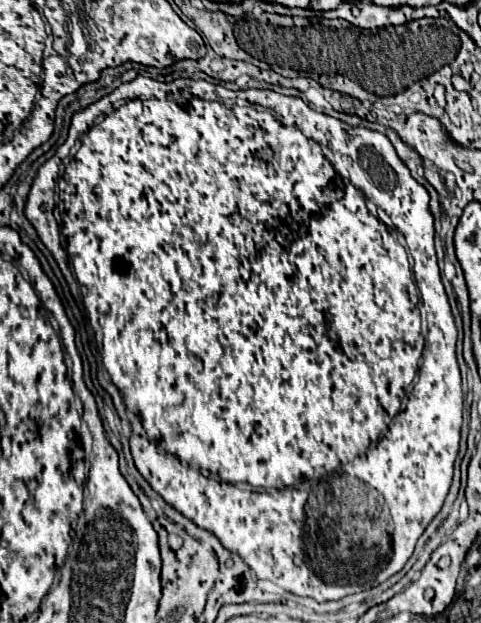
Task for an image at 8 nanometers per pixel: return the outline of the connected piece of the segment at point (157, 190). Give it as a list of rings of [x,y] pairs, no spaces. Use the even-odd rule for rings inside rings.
[[[138,75],[138,77],[136,77],[136,79],[134,79],[134,81],[130,81],[130,83],[123,83],[123,84],[122,84],[122,85],[121,85],[121,86],[120,86],[120,87],[118,87],[118,88],[117,88],[117,89],[115,89],[115,90],[114,90],[114,91],[113,91],[113,92],[112,92],[112,93],[111,93],[111,94],[109,94],[109,95],[106,95],[106,96],[104,96],[104,97],[103,97],[103,98],[101,98],[101,99],[100,99],[100,100],[99,100],[99,101],[97,101],[97,102],[95,102],[95,103],[93,103],[93,104],[91,104],[91,105],[89,105],[89,106],[88,106],[88,107],[87,107],[87,108],[86,108],[86,109],[84,109],[84,110],[81,110],[81,111],[78,111],[78,112],[76,112],[76,113],[75,113],[75,114],[74,114],[74,115],[73,115],[73,116],[72,116],[72,120],[71,120],[71,124],[70,124],[70,127],[69,127],[69,131],[68,131],[68,137],[67,137],[67,139],[66,139],[66,141],[65,141],[65,143],[64,143],[64,144],[63,144],[63,145],[61,145],[61,146],[59,146],[59,148],[58,148],[58,149],[57,149],[57,151],[56,151],[56,154],[55,154],[55,155],[54,155],[54,156],[53,156],[53,157],[52,157],[52,158],[50,158],[50,159],[49,159],[49,160],[48,160],[48,161],[46,161],[46,162],[45,162],[45,163],[44,163],[44,164],[43,164],[43,165],[42,165],[42,166],[41,166],[41,167],[40,167],[40,168],[39,168],[39,170],[38,170],[38,172],[37,172],[37,174],[36,174],[36,177],[35,177],[35,179],[34,179],[34,181],[33,181],[33,183],[32,183],[32,185],[31,185],[31,189],[30,189],[30,192],[29,192],[29,193],[28,193],[28,199],[26,199],[26,205],[24,205],[24,215],[26,215],[26,219],[28,219],[28,221],[30,221],[30,223],[32,223],[32,225],[34,225],[34,229],[36,229],[36,231],[38,231],[38,237],[40,237],[40,241],[42,241],[42,243],[44,243],[44,245],[46,245],[46,249],[48,249],[48,251],[50,251],[50,253],[52,253],[52,255],[53,255],[53,257],[54,257],[54,259],[56,259],[56,263],[57,263],[57,264],[58,264],[58,267],[59,267],[59,268],[60,268],[60,270],[61,270],[61,272],[62,272],[62,274],[63,274],[63,276],[64,276],[64,277],[65,277],[65,280],[66,280],[66,282],[67,282],[67,283],[68,283],[68,286],[69,286],[69,289],[70,289],[70,292],[71,292],[71,293],[72,293],[72,296],[73,296],[73,298],[74,298],[74,299],[75,299],[75,301],[78,301],[78,302],[77,302],[77,304],[78,304],[78,305],[79,305],[79,306],[82,306],[82,305],[83,305],[83,303],[82,303],[82,301],[84,301],[84,307],[86,307],[86,311],[88,311],[88,319],[90,319],[90,325],[92,325],[92,329],[94,329],[94,337],[96,337],[96,343],[100,343],[100,345],[102,345],[102,361],[101,361],[101,357],[100,357],[100,354],[99,354],[99,352],[98,352],[98,351],[96,351],[96,353],[97,353],[97,354],[96,354],[96,355],[95,355],[95,356],[96,356],[96,359],[97,359],[97,362],[98,362],[98,373],[97,373],[97,378],[98,378],[98,381],[99,381],[99,383],[100,383],[100,385],[102,385],[102,387],[104,387],[104,389],[106,389],[106,391],[108,391],[108,393],[110,393],[110,397],[111,397],[111,398],[112,398],[112,400],[113,400],[113,403],[114,403],[114,407],[115,407],[115,409],[116,409],[116,411],[117,411],[117,413],[118,413],[118,415],[119,415],[119,416],[120,416],[120,418],[122,418],[122,419],[126,419],[126,407],[128,407],[128,409],[130,409],[130,411],[132,411],[132,413],[134,413],[134,415],[136,415],[136,419],[138,419],[138,421],[140,421],[140,423],[142,423],[142,427],[144,427],[144,431],[146,431],[146,435],[148,435],[148,438],[146,438],[146,437],[143,437],[143,436],[135,436],[135,435],[132,435],[132,436],[131,436],[131,437],[130,437],[130,439],[129,439],[129,445],[130,445],[130,449],[132,449],[132,457],[134,457],[134,465],[136,465],[136,469],[138,469],[138,471],[140,471],[140,473],[142,473],[142,477],[144,477],[144,479],[146,479],[146,481],[148,481],[148,483],[150,483],[150,487],[152,487],[152,489],[154,489],[154,491],[156,491],[156,493],[158,493],[158,495],[160,495],[160,497],[162,497],[162,499],[164,499],[164,501],[166,501],[166,503],[168,503],[168,505],[172,505],[172,507],[174,507],[174,509],[176,509],[176,511],[180,511],[180,513],[182,513],[182,515],[184,515],[184,517],[188,517],[188,519],[190,519],[190,521],[194,521],[194,523],[196,523],[196,525],[198,525],[198,527],[202,527],[202,529],[206,529],[206,531],[210,531],[210,533],[212,533],[212,535],[216,535],[216,537],[218,537],[218,541],[220,541],[220,543],[222,543],[222,545],[224,545],[224,547],[226,547],[226,549],[228,549],[228,551],[234,551],[234,553],[238,553],[238,555],[240,555],[240,557],[242,557],[242,559],[244,559],[244,561],[246,561],[246,563],[248,563],[248,565],[250,565],[250,567],[252,567],[252,569],[254,569],[254,573],[256,573],[256,575],[258,575],[258,579],[268,579],[268,581],[272,581],[272,583],[276,583],[276,585],[278,585],[278,587],[282,587],[282,589],[284,589],[284,591],[288,591],[288,593],[294,593],[294,595],[300,595],[300,597],[312,597],[312,599],[314,599],[314,601],[332,601],[332,599],[340,599],[340,597],[344,597],[344,595],[332,595],[332,593],[334,593],[334,585],[346,585],[346,583],[352,583],[352,585],[354,585],[354,583],[360,583],[360,579],[362,579],[362,575],[364,575],[364,565],[362,565],[362,549],[366,549],[366,547],[368,547],[368,565],[384,565],[384,561],[388,561],[388,557],[390,557],[390,561],[388,561],[388,565],[386,565],[386,567],[384,567],[384,569],[382,569],[382,573],[380,573],[380,575],[378,575],[378,579],[376,579],[376,583],[382,583],[382,581],[386,581],[386,579],[388,579],[388,577],[390,577],[390,575],[394,575],[394,573],[398,573],[398,571],[400,571],[400,569],[402,569],[402,567],[404,567],[404,565],[406,565],[406,561],[408,561],[408,559],[410,559],[410,555],[412,555],[412,551],[414,551],[414,545],[416,545],[416,541],[418,541],[418,537],[420,537],[420,535],[422,535],[422,531],[424,531],[424,529],[426,529],[426,523],[430,523],[430,521],[432,521],[432,519],[434,519],[434,515],[436,515],[436,513],[438,513],[438,511],[440,511],[440,509],[442,509],[442,505],[444,505],[444,499],[446,499],[446,495],[448,495],[448,489],[450,489],[450,483],[452,483],[452,478],[453,478],[453,471],[454,471],[454,463],[455,463],[455,460],[456,460],[456,455],[458,455],[458,450],[459,450],[459,442],[460,442],[460,436],[461,436],[461,427],[462,427],[462,379],[461,379],[461,373],[460,373],[460,369],[459,369],[459,365],[458,365],[458,363],[456,363],[456,323],[454,323],[454,315],[452,315],[452,311],[450,311],[450,303],[448,303],[448,297],[446,297],[446,291],[444,291],[444,285],[442,285],[442,281],[440,281],[440,269],[438,269],[438,259],[436,259],[436,251],[434,251],[434,217],[432,217],[432,213],[430,213],[430,205],[428,205],[428,203],[430,203],[430,195],[428,195],[428,191],[426,191],[426,187],[424,187],[424,185],[420,185],[420,183],[418,183],[418,181],[416,181],[416,179],[414,179],[414,177],[412,177],[412,175],[410,175],[410,169],[408,169],[408,167],[406,167],[406,165],[404,165],[404,163],[402,163],[402,159],[400,159],[400,157],[398,157],[398,153],[396,153],[396,149],[394,149],[394,147],[392,147],[392,143],[390,143],[390,139],[388,139],[388,137],[386,137],[386,135],[382,135],[382,133],[378,133],[378,131],[372,131],[372,129],[368,129],[368,127],[350,127],[350,125],[346,125],[346,123],[340,123],[340,121],[338,121],[338,119],[334,119],[334,117],[330,117],[330,115],[326,115],[326,113],[318,113],[318,111],[314,111],[314,109],[310,109],[310,107],[308,107],[308,105],[306,105],[306,103],[304,103],[304,101],[302,101],[302,99],[300,99],[300,97],[286,97],[286,95],[280,95],[280,93],[276,93],[276,91],[270,91],[270,89],[246,89],[246,91],[230,91],[230,89],[226,89],[226,87],[222,87],[222,85],[212,85],[212,83],[208,83],[208,81],[196,81],[196,79],[174,79],[174,81],[170,81],[170,83],[160,83],[160,81],[154,81],[154,79],[150,79],[150,77],[142,77],[142,75]],[[118,100],[124,100],[124,101],[126,101],[126,103],[124,103],[124,105],[122,105],[122,107],[118,107],[118,109],[113,109],[113,103],[114,103],[114,102],[115,102],[115,101],[118,101]],[[98,115],[104,115],[104,119],[102,119],[102,123],[96,123],[96,125],[94,125],[94,127],[92,127],[92,123],[94,123],[94,119],[96,119],[96,117],[98,117]],[[78,139],[82,139],[82,145],[80,145],[80,149],[78,149],[78,151],[76,151],[76,155],[74,155],[74,157],[72,157],[72,159],[70,159],[70,163],[68,163],[68,169],[64,169],[64,175],[62,175],[62,177],[60,177],[60,181],[58,181],[58,178],[56,178],[56,177],[58,177],[58,172],[59,172],[59,168],[58,168],[58,166],[59,166],[59,163],[60,163],[60,160],[63,160],[63,159],[64,159],[64,158],[65,158],[65,157],[67,157],[67,156],[68,156],[68,155],[69,155],[69,152],[70,152],[70,149],[71,149],[71,148],[72,148],[72,147],[73,147],[73,146],[74,146],[74,144],[75,144],[75,142],[76,142],[76,141],[77,141],[77,140],[78,140]],[[280,203],[284,203],[284,205],[288,205],[288,207],[290,207],[290,211],[292,211],[292,219],[294,219],[294,217],[298,217],[298,219],[302,219],[302,221],[280,221]],[[374,203],[376,203],[376,205],[378,205],[378,207],[382,207],[382,209],[384,209],[384,211],[386,211],[386,213],[388,213],[388,215],[390,215],[390,219],[392,219],[392,223],[394,223],[394,225],[396,225],[396,229],[398,229],[398,231],[400,231],[400,233],[402,233],[402,235],[404,235],[404,239],[406,239],[406,245],[408,245],[408,249],[410,249],[410,255],[412,255],[412,259],[414,259],[414,277],[412,277],[412,271],[410,271],[410,265],[408,265],[408,253],[406,253],[406,249],[404,249],[404,247],[402,247],[402,245],[400,245],[400,243],[398,243],[398,235],[396,235],[396,229],[394,229],[394,227],[388,227],[388,225],[386,225],[386,223],[382,223],[382,221],[380,221],[380,219],[378,219],[378,213],[376,213],[376,209],[378,209],[378,207],[376,207],[376,205],[374,205]],[[56,207],[58,207],[58,211],[60,211],[60,217],[62,217],[62,235],[64,235],[64,241],[66,241],[66,251],[64,251],[64,247],[62,247],[62,241],[60,241],[60,227],[58,227],[58,225],[56,225],[56,219],[54,219],[54,209],[55,209],[55,208],[56,208]],[[350,281],[360,281],[360,291],[358,291],[358,285],[354,285],[354,287],[352,287],[352,285],[346,285],[346,283],[350,283]],[[416,285],[417,285],[417,287],[418,287],[418,289],[420,289],[420,293],[422,293],[422,305],[424,305],[424,311],[426,311],[426,319],[428,319],[428,329],[430,329],[430,333],[428,333],[428,339],[426,339],[426,347],[424,347],[424,337],[422,337],[422,333],[420,333],[420,311],[418,311],[418,295],[416,295],[416,299],[412,299],[412,297],[410,297],[410,291],[416,291]],[[416,371],[418,371],[418,381],[416,381],[416,385],[414,385],[414,389],[412,389],[412,393],[410,393],[410,395],[408,395],[408,403],[406,403],[406,407],[404,407],[404,409],[402,409],[402,411],[400,411],[400,405],[402,405],[402,399],[404,399],[404,397],[406,397],[406,391],[408,391],[408,385],[410,385],[410,383],[412,383],[412,379],[414,379],[414,375],[416,375]],[[362,413],[364,413],[364,415],[366,415],[366,419],[368,419],[368,421],[360,421],[360,417],[362,417]],[[368,423],[374,423],[374,425],[376,425],[376,427],[380,427],[380,431],[382,431],[382,429],[384,429],[384,427],[388,427],[388,425],[390,425],[390,427],[388,427],[388,433],[386,433],[386,437],[384,437],[384,441],[376,441],[376,445],[372,445],[372,433],[368,433]],[[152,441],[156,441],[156,443],[158,443],[158,445],[162,445],[162,447],[164,447],[164,449],[166,449],[166,451],[168,451],[168,453],[160,453],[160,449],[158,449],[158,447],[156,447],[156,443],[152,443]],[[364,445],[372,445],[372,449],[368,449],[368,453],[364,453]],[[178,457],[180,457],[180,459],[181,459],[181,460],[182,460],[182,461],[185,461],[185,462],[187,462],[187,463],[189,463],[189,464],[191,464],[191,463],[192,463],[192,464],[193,464],[193,465],[194,465],[194,466],[195,466],[195,467],[196,467],[196,468],[198,468],[198,469],[199,469],[199,470],[207,470],[207,471],[209,471],[209,472],[211,472],[211,473],[212,473],[212,477],[204,477],[204,473],[196,473],[196,469],[190,469],[190,467],[184,467],[184,463],[182,463],[182,461],[180,461],[180,459],[178,459]],[[344,465],[346,465],[346,473],[350,473],[350,475],[354,475],[354,477],[350,477],[350,475],[346,475],[346,473],[332,473],[332,471],[336,471],[336,469],[340,469],[340,467],[344,467]],[[280,469],[294,469],[294,471],[290,471],[290,473],[288,473],[288,471],[286,471],[286,473],[284,473],[284,475],[282,475],[282,473],[280,473]],[[326,473],[332,473],[332,475],[328,475],[328,477],[324,477],[324,479],[320,479],[320,481],[318,481],[318,483],[316,483],[316,485],[314,485],[314,487],[312,487],[312,493],[310,493],[310,497],[308,497],[308,495],[306,495],[306,493],[302,493],[302,495],[300,495],[300,489],[306,489],[306,491],[310,491],[310,477],[322,477],[322,475],[326,475]],[[302,525],[304,525],[304,549],[306,549],[306,555],[308,555],[308,565],[310,565],[310,569],[312,569],[312,571],[314,571],[314,573],[316,573],[316,575],[318,575],[318,577],[320,577],[320,579],[318,579],[318,577],[316,577],[316,575],[314,575],[314,573],[312,573],[312,571],[310,571],[310,569],[308,569],[308,565],[306,565],[306,563],[304,563],[304,551],[302,551]]]

